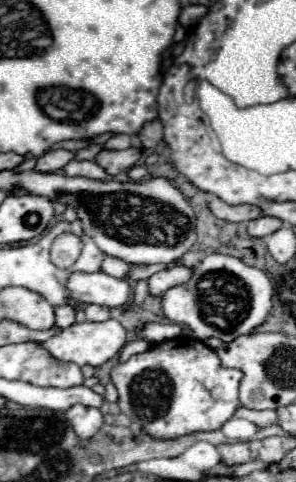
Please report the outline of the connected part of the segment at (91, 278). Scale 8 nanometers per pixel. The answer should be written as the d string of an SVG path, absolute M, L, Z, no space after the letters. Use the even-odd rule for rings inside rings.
M103 271L71 273L67 279L67 293L79 303L97 303L105 307L123 307L131 299L125 279L115 279Z

